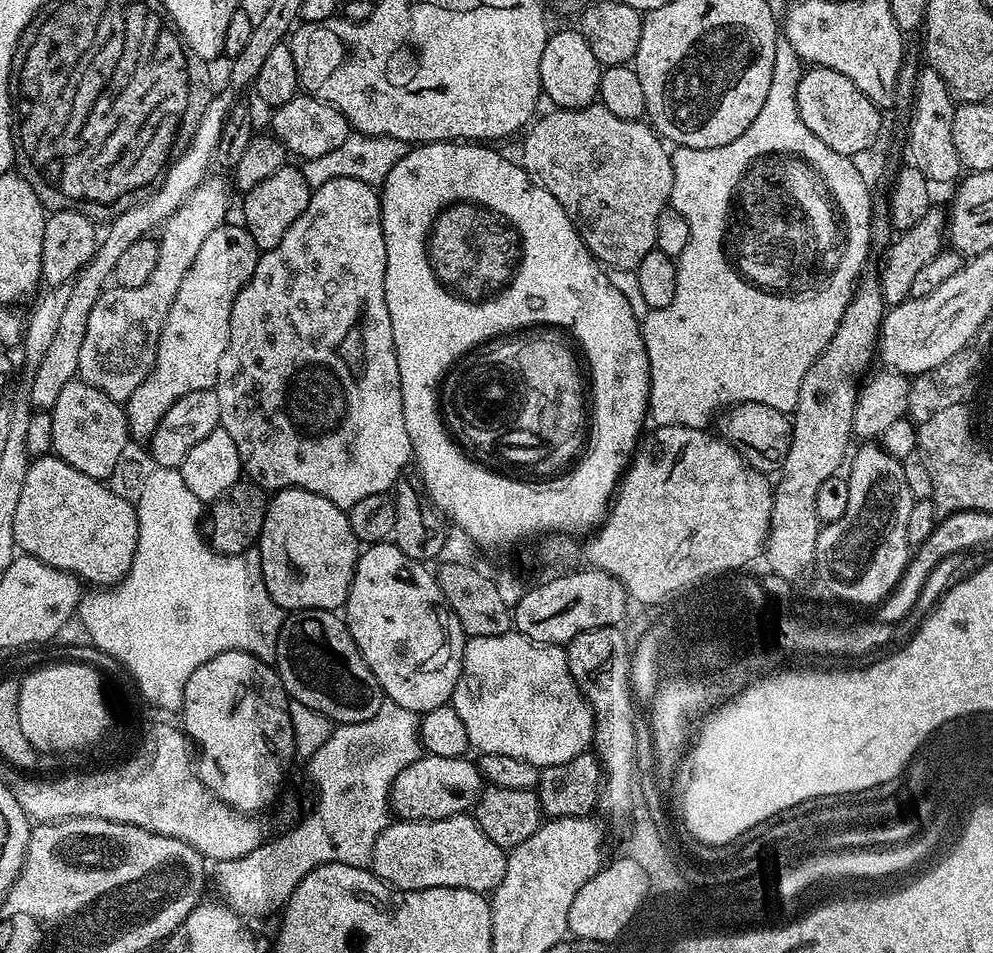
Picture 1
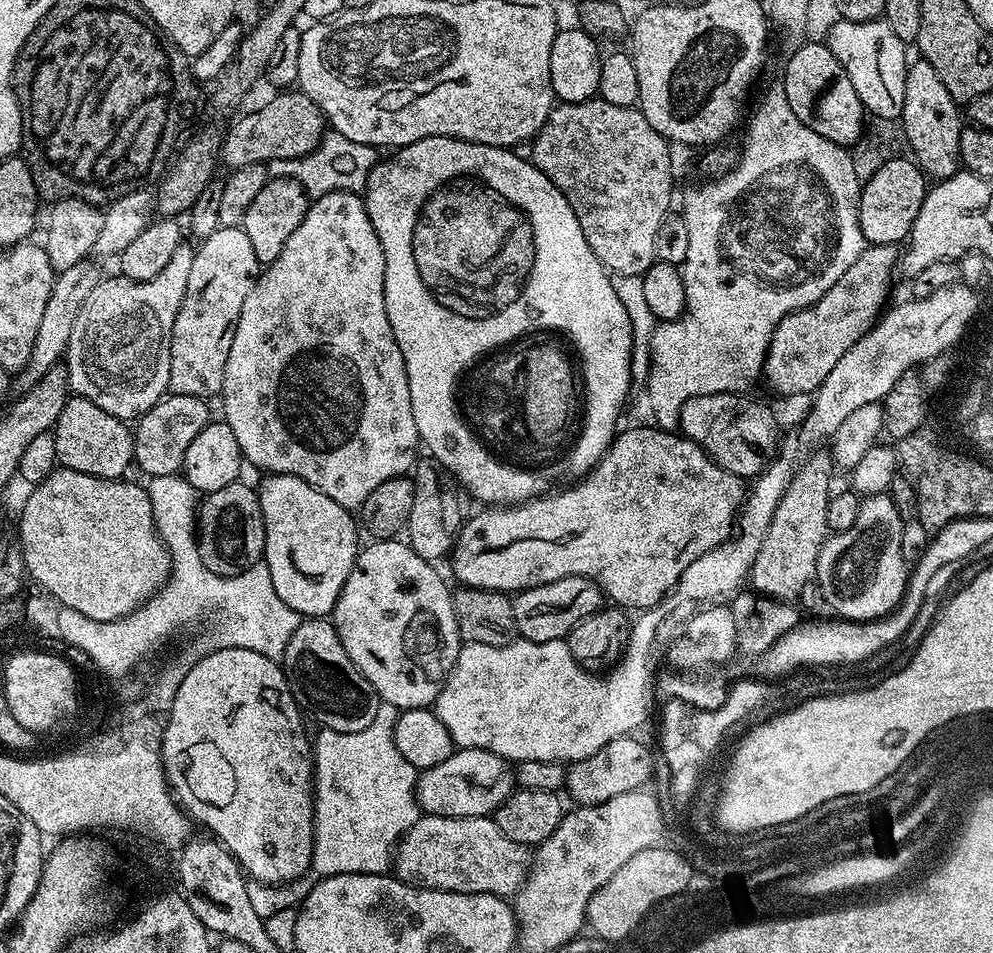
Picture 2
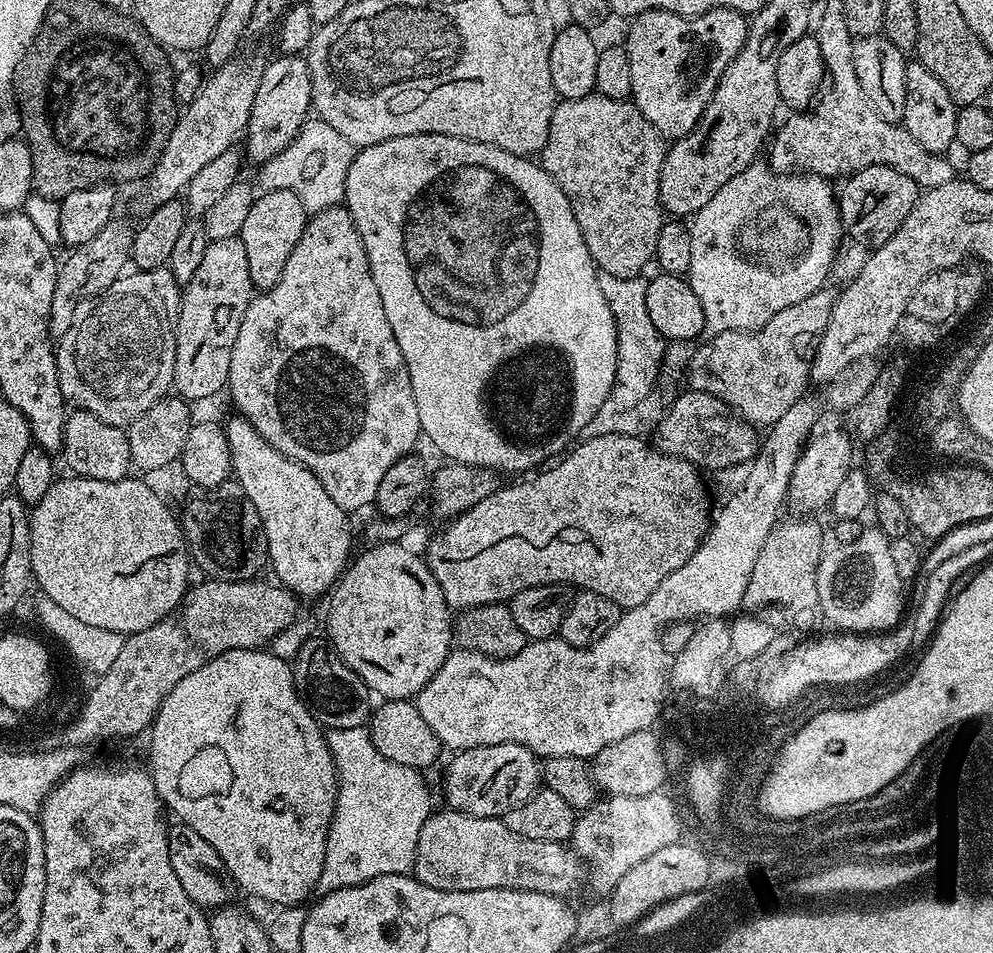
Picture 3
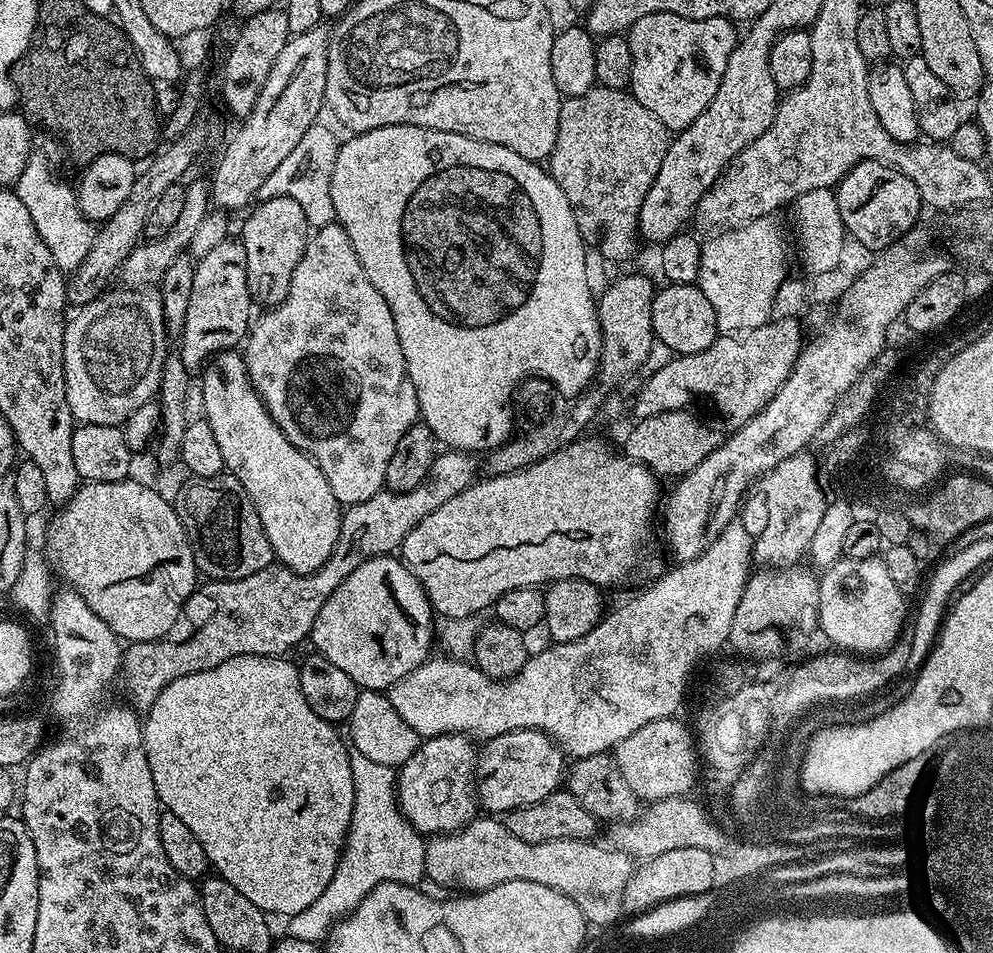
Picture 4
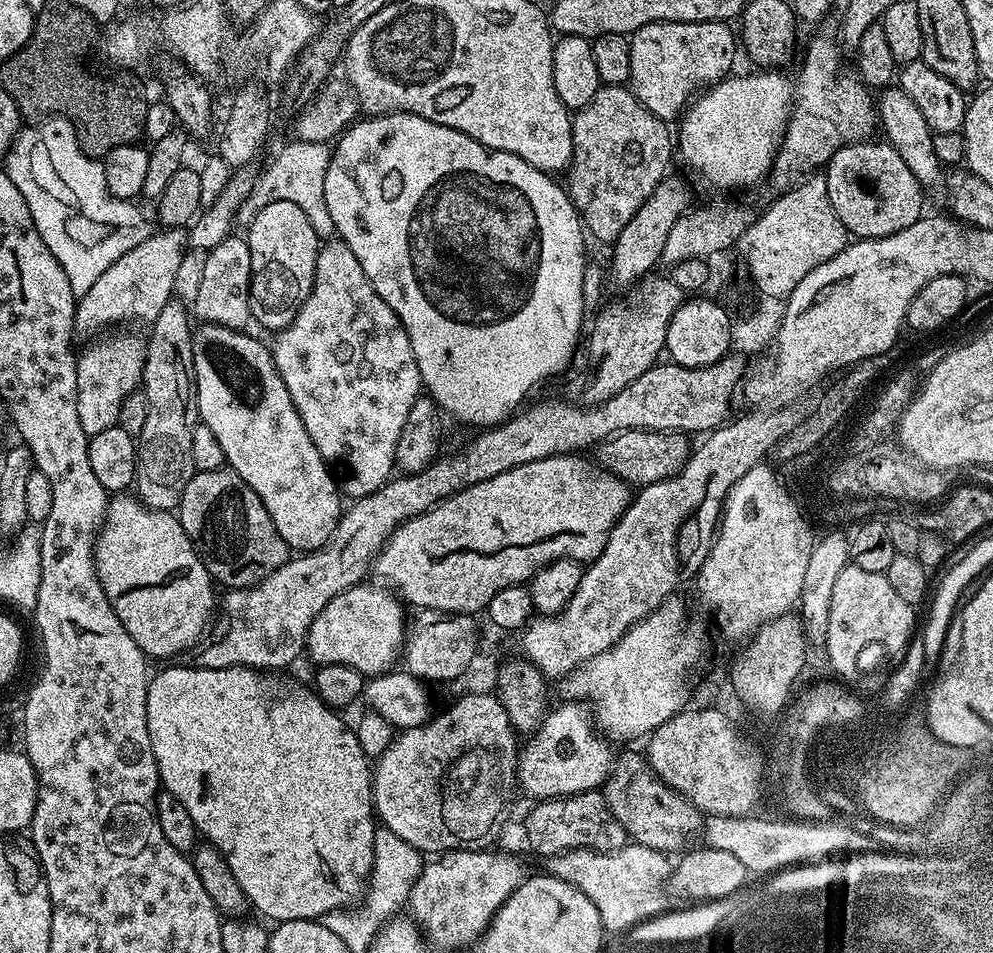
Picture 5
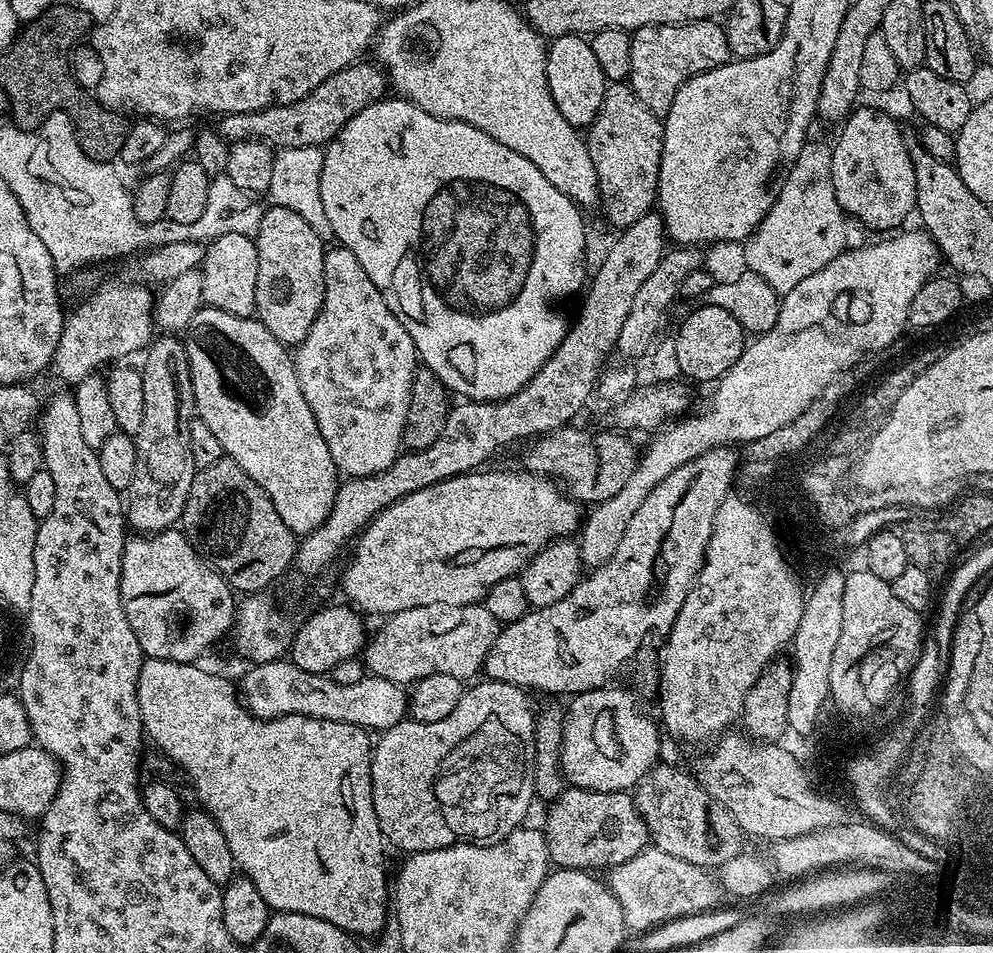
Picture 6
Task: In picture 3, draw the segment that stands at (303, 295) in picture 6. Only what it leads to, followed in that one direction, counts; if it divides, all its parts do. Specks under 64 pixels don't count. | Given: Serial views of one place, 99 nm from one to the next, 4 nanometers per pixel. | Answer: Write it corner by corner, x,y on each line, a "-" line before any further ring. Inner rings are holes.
290,190
261,191
253,199
250,214
246,214
246,222
242,226
239,238
242,246
246,246
246,262
250,266
250,282
253,289
265,292
270,290
282,278
282,270
286,270
286,258
298,246
298,238
302,238
302,230
310,219
310,213
298,202
298,194

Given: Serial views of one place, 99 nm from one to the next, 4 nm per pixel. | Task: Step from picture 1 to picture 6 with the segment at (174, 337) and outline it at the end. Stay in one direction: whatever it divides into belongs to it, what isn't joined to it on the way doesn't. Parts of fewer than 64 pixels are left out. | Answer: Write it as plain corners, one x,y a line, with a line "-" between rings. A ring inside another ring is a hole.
222,234
205,247
204,263
199,267
202,274
204,304
210,308
226,310
226,314
251,317
256,311
256,287
258,286
258,250
253,237
246,234

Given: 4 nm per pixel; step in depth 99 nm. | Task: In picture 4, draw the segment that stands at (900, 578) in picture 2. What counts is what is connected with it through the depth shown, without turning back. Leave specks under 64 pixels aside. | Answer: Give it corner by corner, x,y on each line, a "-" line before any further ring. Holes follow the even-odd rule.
841,558
823,569
820,581
820,623
819,631
829,640
829,645
843,650
848,654
863,654
872,658
882,652
887,652
901,634
904,624
904,604
906,597
894,586
886,571
883,559
849,560

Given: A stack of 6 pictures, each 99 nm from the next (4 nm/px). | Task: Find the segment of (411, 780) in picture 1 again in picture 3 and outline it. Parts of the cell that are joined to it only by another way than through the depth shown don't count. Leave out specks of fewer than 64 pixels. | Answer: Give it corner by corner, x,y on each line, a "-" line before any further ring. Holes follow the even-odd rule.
491,744
490,746
478,746
477,748
466,748
455,753
456,756
448,764
448,773
444,776
444,796
448,799
447,807
454,812
465,812
478,818
502,818
510,810
522,806
532,797
542,784
542,764
535,752
521,744

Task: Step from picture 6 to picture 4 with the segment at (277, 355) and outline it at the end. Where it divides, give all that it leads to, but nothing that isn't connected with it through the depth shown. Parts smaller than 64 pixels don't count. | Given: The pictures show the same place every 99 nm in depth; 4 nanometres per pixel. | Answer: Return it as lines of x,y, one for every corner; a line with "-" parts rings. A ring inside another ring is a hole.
229,350
220,352
219,355
213,356
202,370
204,377
200,380
200,400
204,403
203,419
207,420
210,430
214,430
214,439
218,441
218,446
222,449
222,462
225,469
231,475
238,478
238,482
242,482
242,486
246,490
246,494
254,502
254,506
258,510
258,518
262,522
262,526
266,530
266,538
270,542
275,559
279,561
283,567
290,569
292,572
316,572
327,562
330,554
334,550
334,546
340,537
340,517
342,515
342,505
334,498
334,490
330,490
330,482
326,478
326,474
322,474
322,470
313,460
302,450
298,450
298,446
294,446
290,442
290,438
286,438
286,434
282,434
282,430
274,422
274,418
266,410
264,400
254,390
254,386
250,382
250,376
244,365
244,357
239,351

